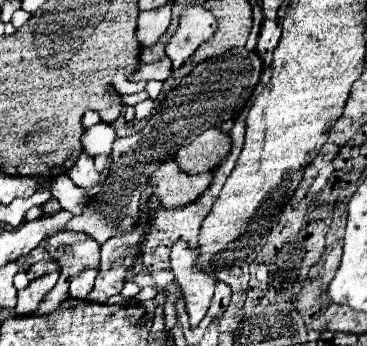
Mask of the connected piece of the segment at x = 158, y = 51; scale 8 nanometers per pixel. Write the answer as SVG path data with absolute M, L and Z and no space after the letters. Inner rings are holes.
M159 42L157 46L153 46L153 48L147 48L145 52L141 52L141 56L139 56L145 64L149 62L149 60L159 60L159 58L165 58L165 42Z

